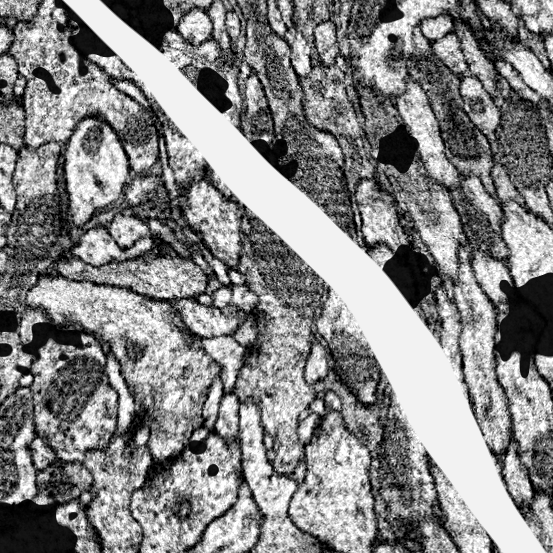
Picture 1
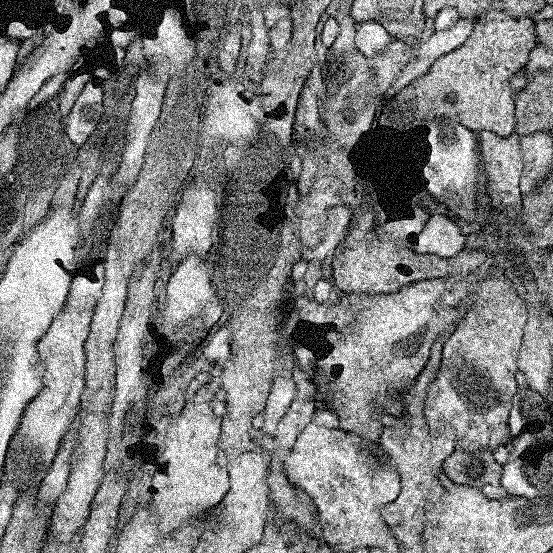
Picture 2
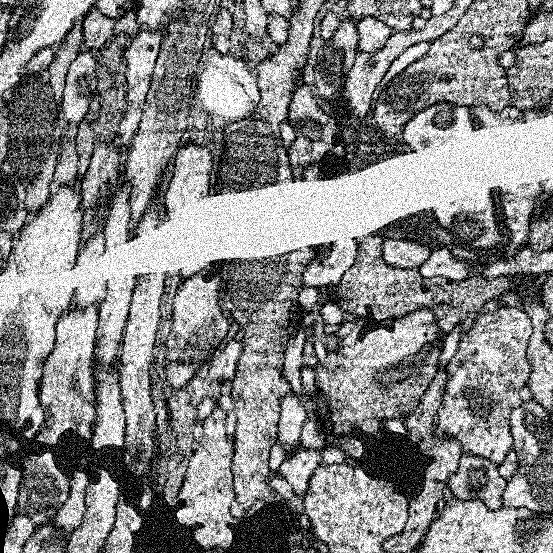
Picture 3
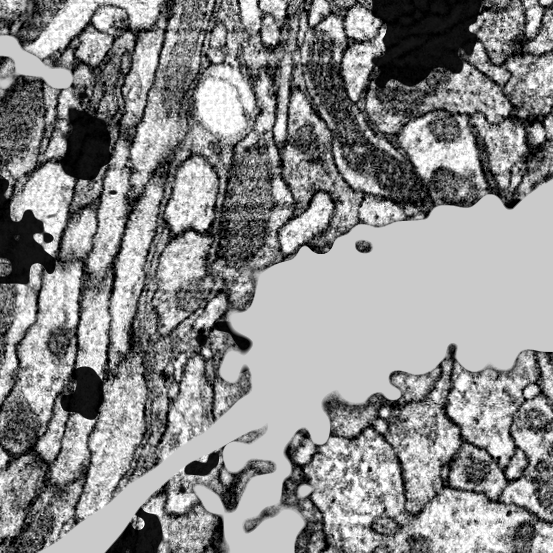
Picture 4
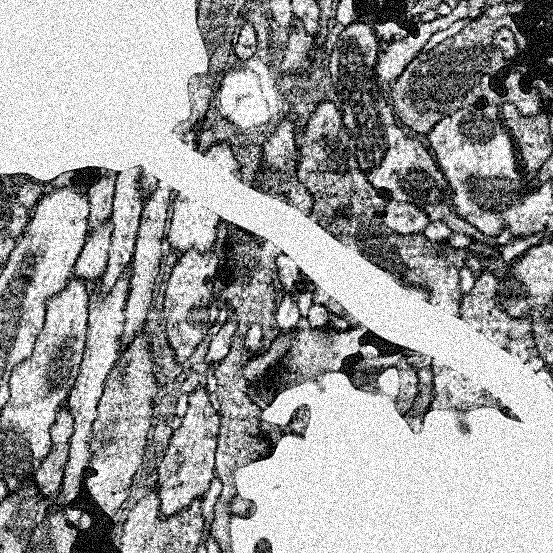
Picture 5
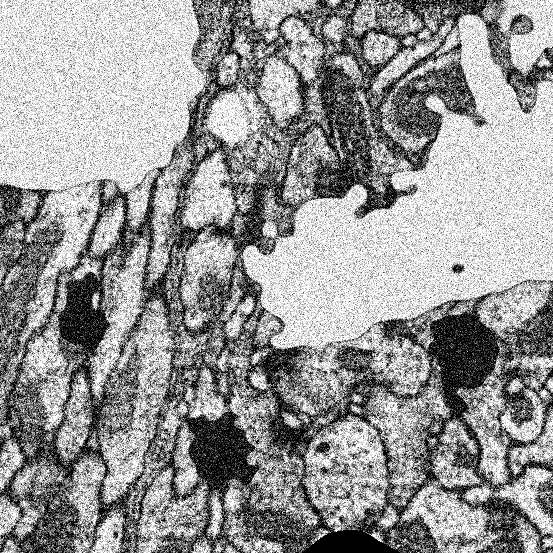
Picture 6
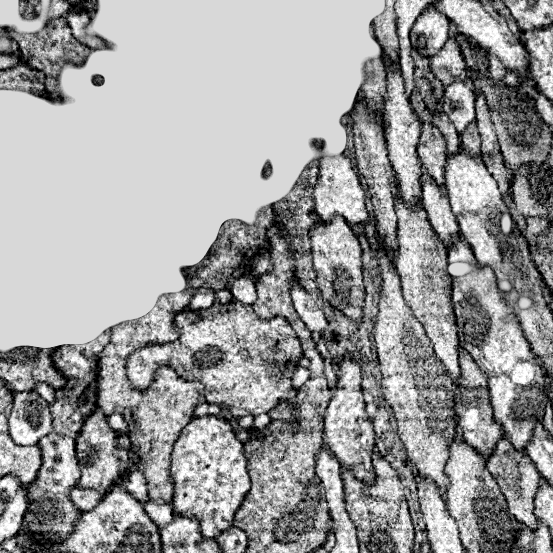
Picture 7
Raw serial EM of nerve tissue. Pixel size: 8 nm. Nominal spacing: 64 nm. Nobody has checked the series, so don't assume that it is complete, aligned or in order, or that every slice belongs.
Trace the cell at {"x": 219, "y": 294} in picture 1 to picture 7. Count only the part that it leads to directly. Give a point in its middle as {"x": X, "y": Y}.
{"x": 201, "y": 300}

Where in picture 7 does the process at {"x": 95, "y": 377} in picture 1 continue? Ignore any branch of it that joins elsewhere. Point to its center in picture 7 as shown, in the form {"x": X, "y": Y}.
{"x": 51, "y": 515}

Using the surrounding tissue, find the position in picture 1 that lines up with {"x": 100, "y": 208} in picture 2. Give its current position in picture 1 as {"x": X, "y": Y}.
{"x": 469, "y": 195}

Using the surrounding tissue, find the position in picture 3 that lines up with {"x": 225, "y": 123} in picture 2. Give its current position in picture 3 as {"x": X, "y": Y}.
{"x": 217, "y": 95}

